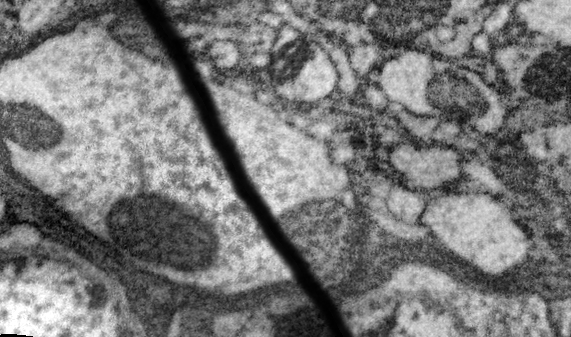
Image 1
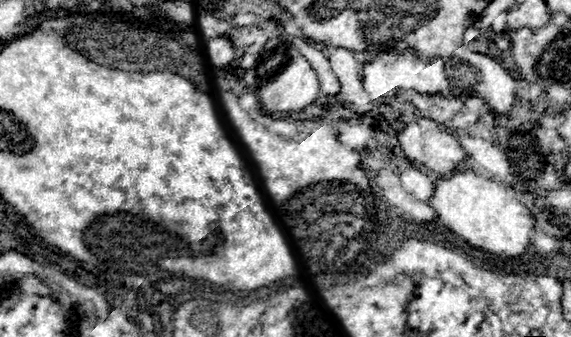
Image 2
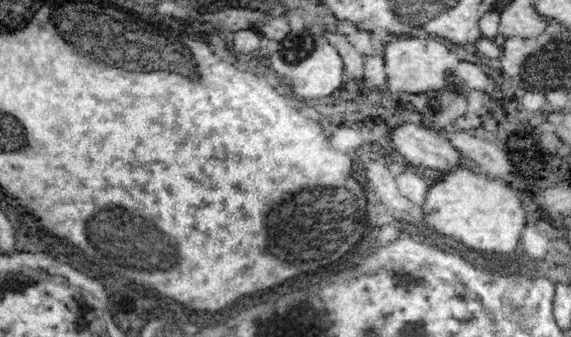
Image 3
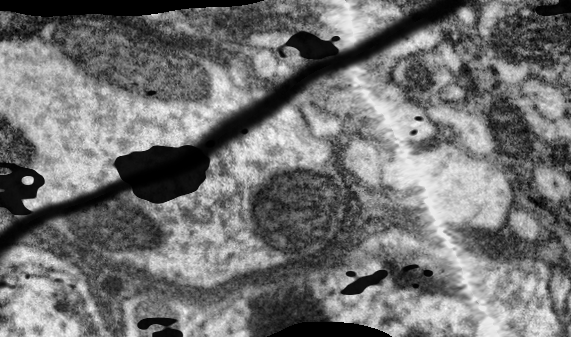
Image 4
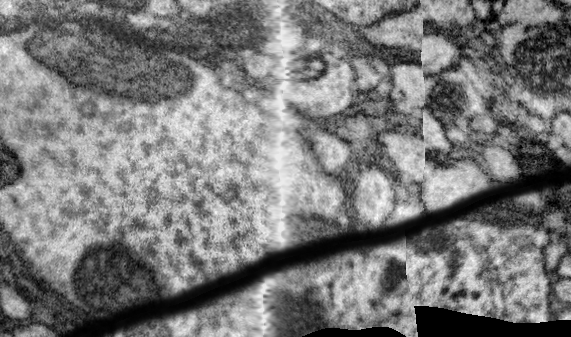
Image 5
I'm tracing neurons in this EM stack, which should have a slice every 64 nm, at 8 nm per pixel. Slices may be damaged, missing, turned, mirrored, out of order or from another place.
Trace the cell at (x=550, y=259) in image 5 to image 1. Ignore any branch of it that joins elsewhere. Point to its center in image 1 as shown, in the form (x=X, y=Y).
(x=565, y=313)

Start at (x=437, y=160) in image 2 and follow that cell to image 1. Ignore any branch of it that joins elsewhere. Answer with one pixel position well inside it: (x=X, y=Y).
(x=431, y=168)

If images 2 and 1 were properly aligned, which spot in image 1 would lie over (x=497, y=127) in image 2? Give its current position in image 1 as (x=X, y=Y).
(x=481, y=138)

